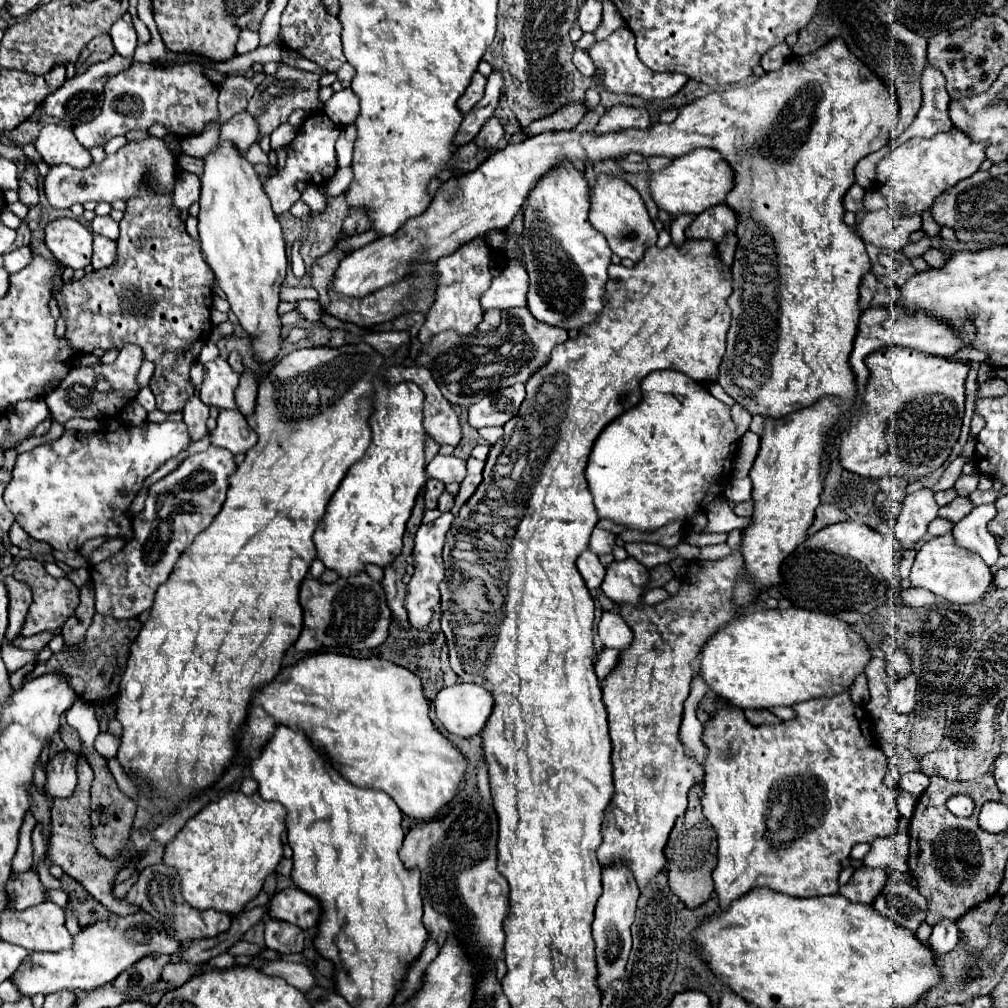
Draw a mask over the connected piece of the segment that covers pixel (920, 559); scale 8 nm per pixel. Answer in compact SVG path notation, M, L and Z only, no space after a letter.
M945 534L945 536L931 538L921 546L921 550L915 556L909 580L913 588L931 590L935 596L941 596L953 604L965 604L965 598L975 598L977 604L985 598L993 576L989 572L989 566L983 562L979 554L957 546L953 536Z

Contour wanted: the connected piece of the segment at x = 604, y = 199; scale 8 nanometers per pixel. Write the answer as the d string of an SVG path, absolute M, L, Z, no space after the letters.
M599 174L595 186L591 188L589 200L591 200L589 222L601 234L605 234L609 248L619 258L629 258L633 262L639 262L643 252L657 242L657 230L653 226L653 220L649 218L639 192L627 180L613 174Z

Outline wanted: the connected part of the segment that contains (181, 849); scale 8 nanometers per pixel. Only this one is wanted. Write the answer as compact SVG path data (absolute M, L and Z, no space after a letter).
M227 792L217 802L209 802L201 808L187 824L177 832L177 836L167 844L163 862L175 866L181 876L183 898L201 910L215 908L219 912L237 914L245 908L249 900L253 900L265 882L265 878L275 872L275 866L283 858L283 842L281 834L287 830L285 826L287 810L279 802L267 802L259 794L245 796L243 792Z

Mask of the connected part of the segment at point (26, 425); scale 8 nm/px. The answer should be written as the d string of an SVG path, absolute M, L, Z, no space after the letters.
M25 400L17 404L17 408L13 408L7 414L7 418L9 418L9 430L13 434L13 440L17 440L17 438L27 438L37 424L47 420L49 410L45 400Z

